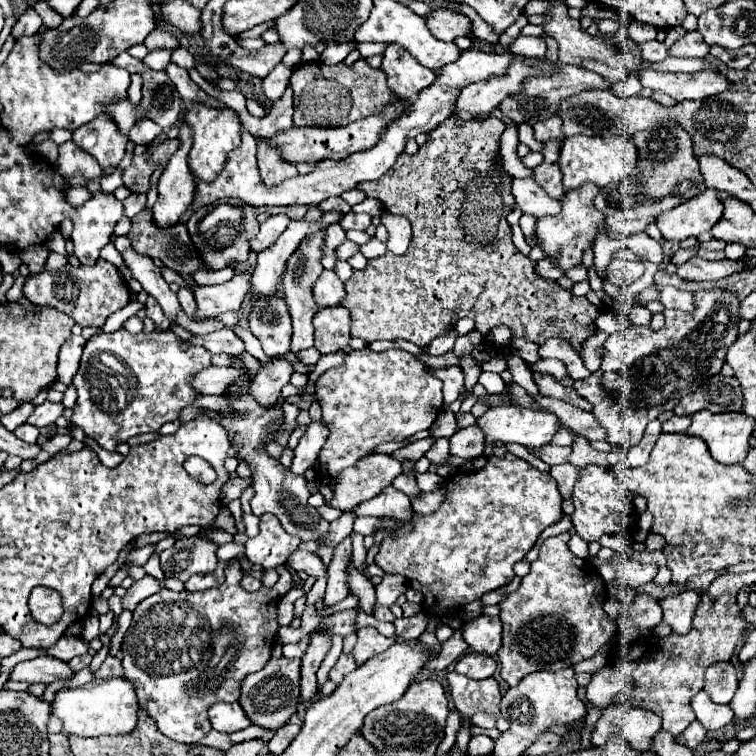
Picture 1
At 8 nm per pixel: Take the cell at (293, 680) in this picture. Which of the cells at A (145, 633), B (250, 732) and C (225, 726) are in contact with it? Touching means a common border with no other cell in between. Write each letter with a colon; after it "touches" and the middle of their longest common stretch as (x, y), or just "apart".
A: touches (247, 675)
B: touches (261, 726)
C: touches (244, 712)

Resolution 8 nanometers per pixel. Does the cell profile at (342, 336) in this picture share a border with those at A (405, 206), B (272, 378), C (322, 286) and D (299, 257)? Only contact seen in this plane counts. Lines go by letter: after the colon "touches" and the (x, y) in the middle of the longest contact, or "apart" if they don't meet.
A: touches (350, 318)
B: apart
C: touches (329, 306)
D: touches (313, 327)

